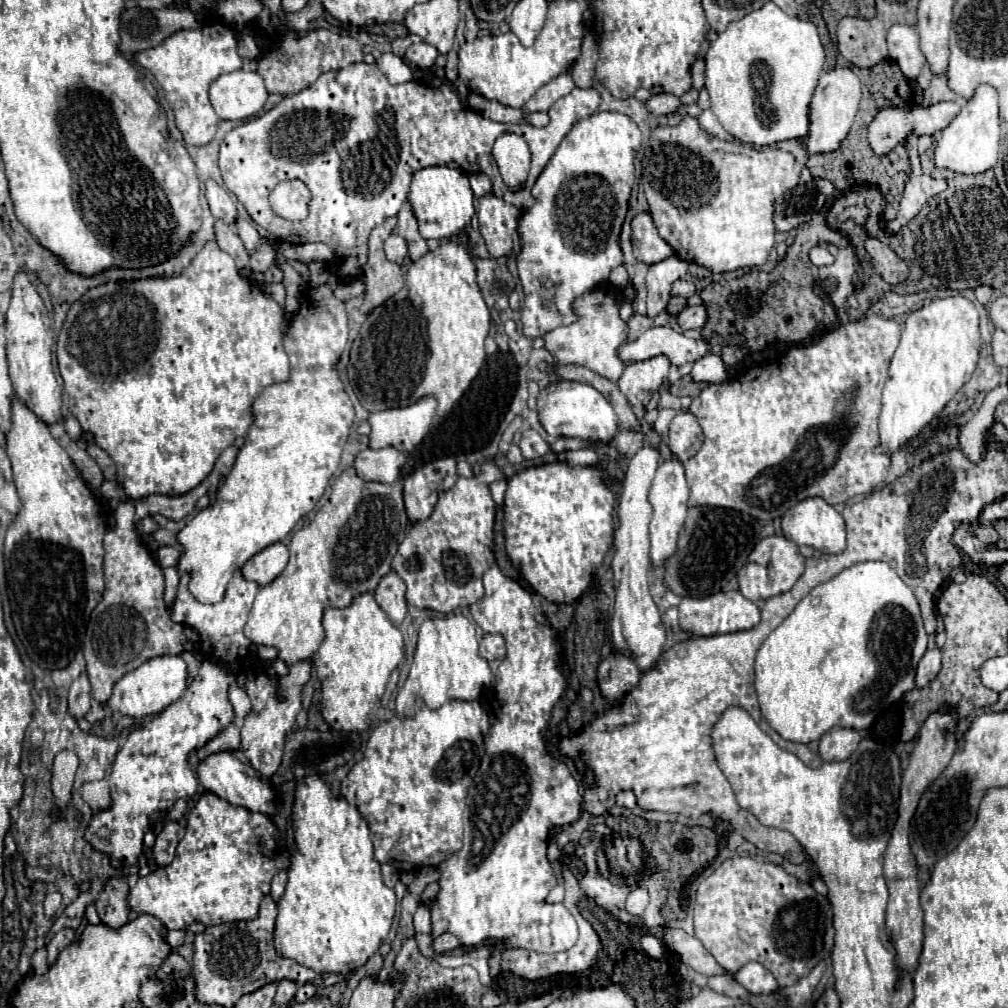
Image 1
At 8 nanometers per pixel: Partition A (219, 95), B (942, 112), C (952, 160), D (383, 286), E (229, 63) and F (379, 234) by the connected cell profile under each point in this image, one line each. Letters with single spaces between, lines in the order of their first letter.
A
B
C
D F
E

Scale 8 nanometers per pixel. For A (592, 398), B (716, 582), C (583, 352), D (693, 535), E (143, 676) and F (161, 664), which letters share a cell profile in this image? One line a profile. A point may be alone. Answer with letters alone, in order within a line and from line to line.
A
B D
C
E F

